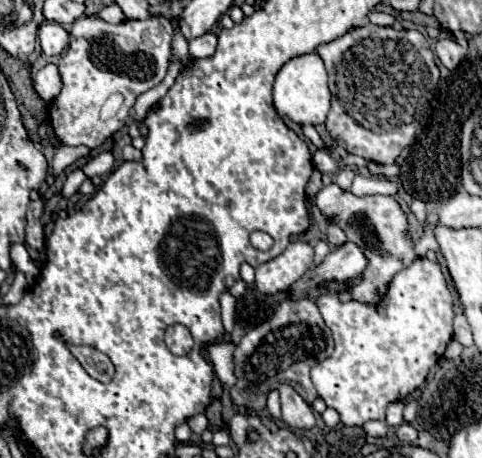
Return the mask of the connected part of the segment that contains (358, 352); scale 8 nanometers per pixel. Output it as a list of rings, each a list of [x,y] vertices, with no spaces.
[[[415,259],[407,269],[399,271],[389,285],[389,291],[379,305],[363,305],[359,301],[339,301],[333,293],[323,293],[315,299],[325,325],[331,329],[335,339],[333,353],[311,369],[311,381],[317,395],[327,407],[335,409],[343,425],[363,425],[373,419],[385,419],[385,409],[393,401],[403,401],[411,395],[427,377],[431,367],[445,353],[447,343],[453,337],[453,301],[443,279],[441,267],[429,259]]]

